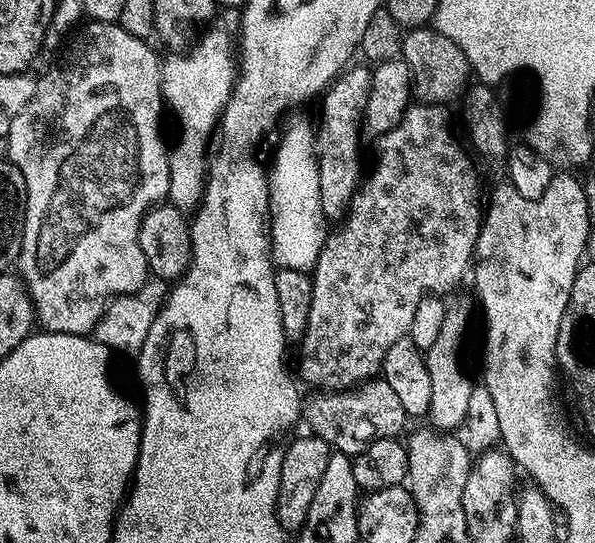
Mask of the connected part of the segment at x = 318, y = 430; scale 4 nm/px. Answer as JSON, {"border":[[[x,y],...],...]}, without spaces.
{"border":[[[368,380],[354,388],[333,390],[330,392],[315,392],[311,399],[306,399],[301,414],[311,425],[310,433],[314,437],[325,440],[332,451],[340,454],[359,454],[367,443],[376,442],[382,438],[394,438],[402,435],[403,425],[409,422],[401,399],[382,380]]]}

